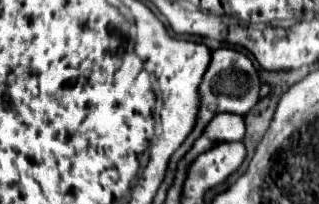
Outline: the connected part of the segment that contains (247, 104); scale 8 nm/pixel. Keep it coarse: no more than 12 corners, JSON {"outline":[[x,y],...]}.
{"outline":[[211,52],[195,122],[247,114],[259,100],[253,62]]}

